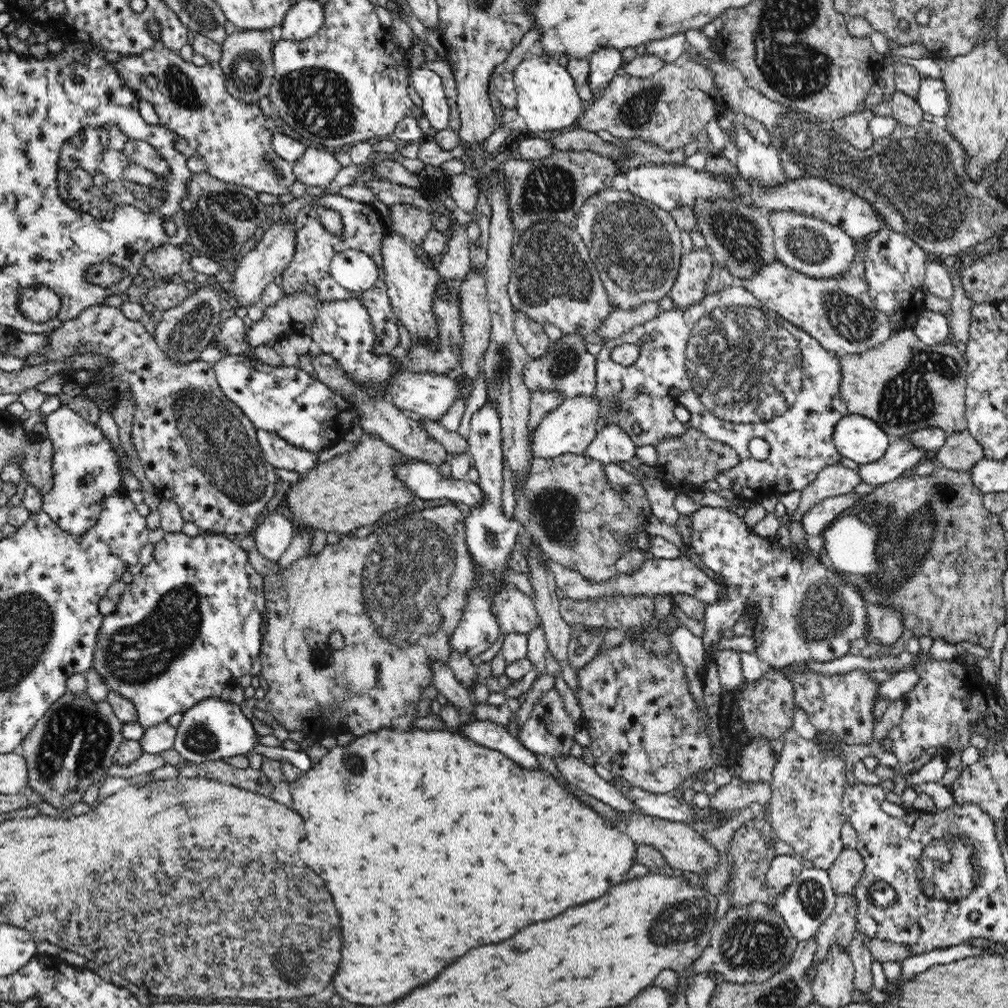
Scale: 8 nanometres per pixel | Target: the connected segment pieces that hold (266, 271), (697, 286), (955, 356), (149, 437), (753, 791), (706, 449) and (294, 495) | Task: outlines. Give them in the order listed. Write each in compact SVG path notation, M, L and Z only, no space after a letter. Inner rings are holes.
M289 220L286 224L274 224L266 230L262 240L240 260L238 268L233 276L232 284L234 288L233 303L237 306L259 305L264 288L282 274L288 264L294 258L296 245L296 235L294 235L294 220Z
M707 247L694 248L690 254L682 256L679 274L671 288L672 302L676 308L688 308L704 298L714 265L714 257Z
M911 329L899 330L894 333L888 341L882 342L880 345L866 350L866 352L860 352L860 354L836 354L841 366L841 381L839 386L839 397L841 401L846 405L850 414L861 414L862 416L870 418L876 422L878 426L890 436L904 438L907 434L924 428L936 427L945 430L947 434L962 432L967 428L967 420L965 417L965 388L967 387L967 365L966 359L964 359L963 347L954 343L953 341L947 341L942 345L924 345L920 343L920 339L916 337L916 334Z
M94 304L94 306L88 306L86 310L83 310L78 317L71 321L66 321L58 330L50 332L48 336L48 342L42 348L42 354L30 355L25 361L26 367L37 367L46 361L63 361L74 355L83 355L86 353L92 353L94 355L100 355L100 357L106 357L108 364L104 368L96 368L96 370L87 370L90 372L102 372L103 374L109 374L109 376L115 376L115 381L105 380L99 382L92 382L91 384L102 385L107 388L107 395L104 397L105 404L109 407L108 410L112 411L117 405L120 399L120 394L131 390L133 397L135 398L135 413L133 414L133 425L131 427L131 439L135 444L135 449L139 454L141 464L144 466L144 472L146 478L152 482L156 491L160 493L163 498L170 499L180 507L180 513L184 517L184 522L193 522L198 525L204 532L221 533L232 538L238 538L240 540L248 540L254 528L257 526L258 521L267 514L267 505L272 498L274 498L274 492L276 490L276 482L279 478L276 475L276 468L273 468L272 463L268 462L268 459L264 457L262 453L262 447L258 443L258 435L256 435L257 427L252 421L242 413L240 407L236 406L232 400L228 399L222 389L218 386L216 375L213 369L213 364L204 362L202 360L192 362L180 362L174 361L168 358L168 355L160 349L155 342L154 338L146 332L144 326L140 321L131 321L124 316L124 313L118 308L109 306L107 304Z
M734 776L730 783L718 787L717 791L709 796L710 808L728 813L740 812L747 807L769 803L771 796L771 785L768 782L746 784Z
M687 428L680 436L668 435L656 446L658 453L657 471L660 477L677 492L688 492L705 482L716 479L722 472L731 470L739 463L739 454L734 448L720 441L712 441L698 429Z
M363 433L358 445L347 453L336 455L310 470L302 480L290 484L287 502L292 512L291 523L294 527L354 534L358 528L374 525L379 518L406 506L414 500L411 490L396 477L396 465L410 458L386 444L375 434Z

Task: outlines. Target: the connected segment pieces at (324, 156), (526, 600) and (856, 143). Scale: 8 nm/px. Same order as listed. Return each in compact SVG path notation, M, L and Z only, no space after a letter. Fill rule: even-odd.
M308 145L304 154L293 163L298 182L306 186L327 188L343 166L329 150Z
M514 585L498 586L500 590L492 596L492 613L498 617L500 623L500 638L490 646L486 652L472 657L472 663L478 666L482 662L489 662L498 654L508 633L528 635L538 624L541 624L534 601Z
M860 112L846 115L829 125L833 132L844 137L856 149L867 149L875 140L869 129L868 120Z

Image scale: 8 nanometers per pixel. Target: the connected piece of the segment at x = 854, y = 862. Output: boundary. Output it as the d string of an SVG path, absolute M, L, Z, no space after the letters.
M844 849L827 870L834 894L852 894L864 867L863 856L856 849Z

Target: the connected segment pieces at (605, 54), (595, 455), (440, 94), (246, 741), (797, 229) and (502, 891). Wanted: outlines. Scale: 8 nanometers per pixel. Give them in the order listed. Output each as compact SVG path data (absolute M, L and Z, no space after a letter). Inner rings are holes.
M601 45L589 58L590 72L587 80L596 98L602 95L604 88L610 84L615 74L624 65L621 52L615 48L605 48Z
M608 424L597 432L596 438L588 444L582 455L602 463L636 462L636 445L631 436L617 424Z
M426 66L411 70L410 77L422 99L423 113L434 130L449 128L450 110L440 76Z
M206 698L183 712L173 748L179 752L183 761L190 763L225 761L232 756L246 755L254 746L258 746L259 737L238 704L222 702L220 698Z
M766 212L764 215L770 220L775 235L777 260L808 277L836 278L850 274L856 256L862 254L862 243L832 224L792 212Z
M382 729L376 733L354 737L348 746L337 745L330 749L328 754L313 763L310 770L303 771L301 777L290 785L292 800L289 806L303 818L306 834L298 845L299 856L306 866L310 866L326 882L328 892L332 894L336 910L340 914L342 960L332 984L336 994L352 1004L378 1006L396 1002L416 986L422 986L428 980L436 978L440 970L456 962L468 950L482 944L502 942L506 938L512 938L528 924L554 918L566 912L570 906L600 898L604 892L624 880L625 874L633 865L637 849L635 842L627 834L620 832L610 819L598 815L578 797L574 797L566 786L560 785L540 765L534 770L522 768L502 752L481 746L466 736L446 729Z

